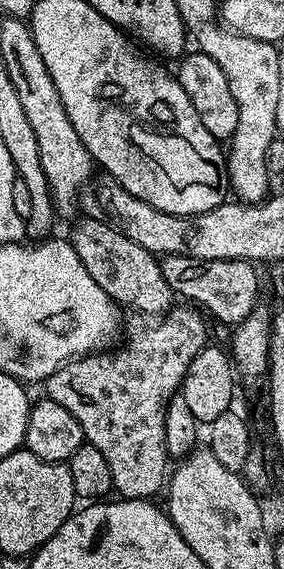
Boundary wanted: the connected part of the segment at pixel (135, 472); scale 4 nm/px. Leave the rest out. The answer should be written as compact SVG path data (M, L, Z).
M188 303L177 304L159 319L149 319L144 315L129 317L132 318L129 321L127 318L123 326L122 344L119 347L103 353L89 353L87 357L78 357L67 365L61 365L54 371L54 375L43 382L42 389L48 392L45 393L47 400L62 403L62 407L66 407L66 411L78 419L78 427L82 427L85 442L102 451L110 466L113 490L124 499L152 499L159 489L161 492L165 488L170 473L166 443L168 400L177 396L183 386L184 376L194 355L198 355L198 351L209 344L209 322L199 308Z

